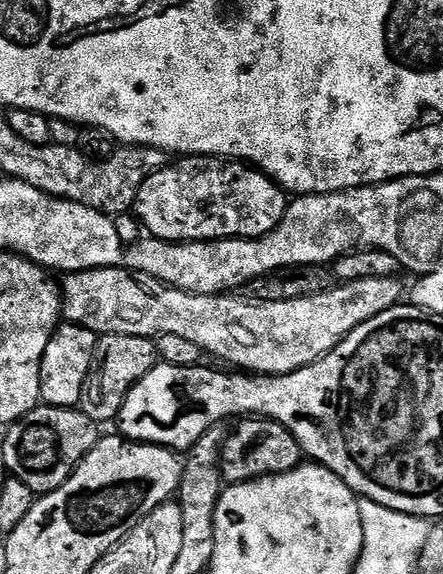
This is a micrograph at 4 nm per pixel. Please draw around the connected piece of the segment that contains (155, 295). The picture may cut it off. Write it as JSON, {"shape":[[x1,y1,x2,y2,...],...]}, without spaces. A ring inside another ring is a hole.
{"shape":[[92,268,71,272,60,281,59,287,64,319,70,324,78,324,96,332,98,337,131,334,156,338,163,334,176,334,186,342,195,342,202,353,209,355,210,352,211,355,234,364,229,366,242,373,290,376,300,368,306,368,316,360,323,359,331,350,335,350,335,346,339,346,339,342,343,342,343,338,347,338,347,334,351,334,351,330,375,318,375,314,383,314,383,310,391,310,402,303,403,288,401,292,399,281,397,276,363,278,359,282,338,283,331,291,315,294,311,298,295,298,287,302,263,302,252,298,240,300,237,294,200,296,172,288,162,280,156,280,142,272,133,272,130,268]]}

